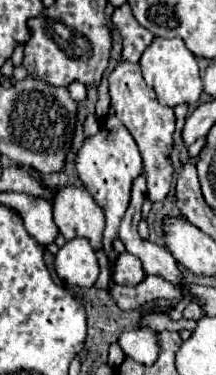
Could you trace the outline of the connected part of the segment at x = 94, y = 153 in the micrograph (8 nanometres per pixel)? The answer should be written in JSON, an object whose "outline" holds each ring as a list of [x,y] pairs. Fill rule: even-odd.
{"outline":[[[117,116],[103,120],[99,134],[87,138],[83,148],[77,154],[79,178],[85,184],[87,192],[103,208],[103,214],[107,220],[105,234],[103,234],[103,250],[107,252],[107,256],[111,260],[117,258],[117,254],[113,254],[113,242],[117,238],[121,218],[129,206],[131,182],[133,182],[133,178],[137,178],[137,174],[141,174],[141,170],[143,170],[143,162],[141,162],[139,148],[135,144],[133,136],[129,134],[129,130],[123,126],[123,122]]]}

